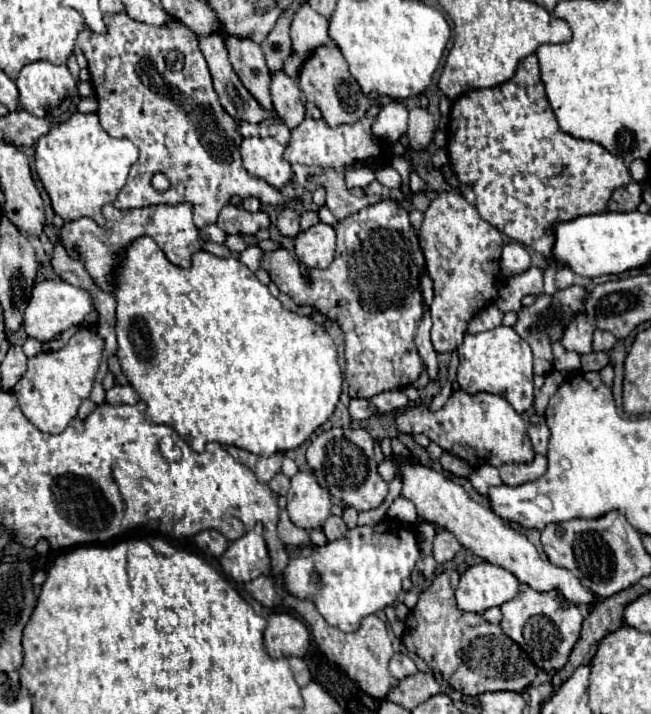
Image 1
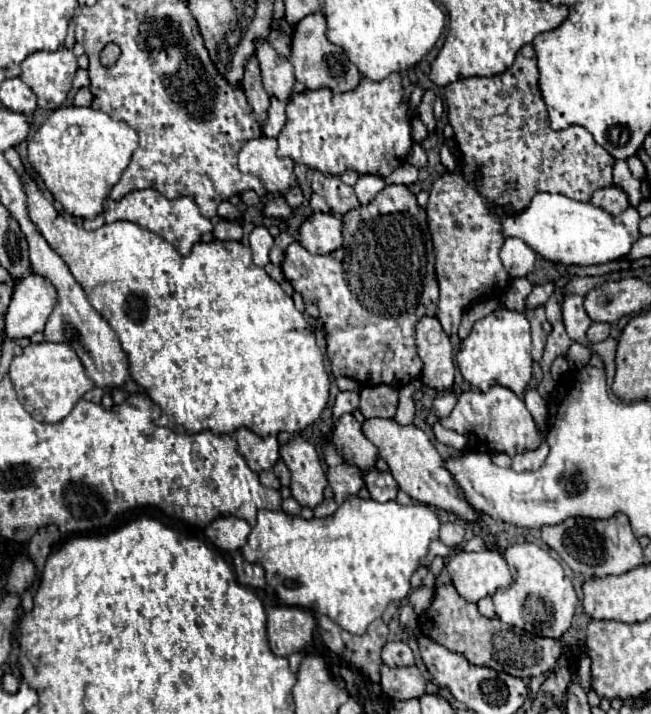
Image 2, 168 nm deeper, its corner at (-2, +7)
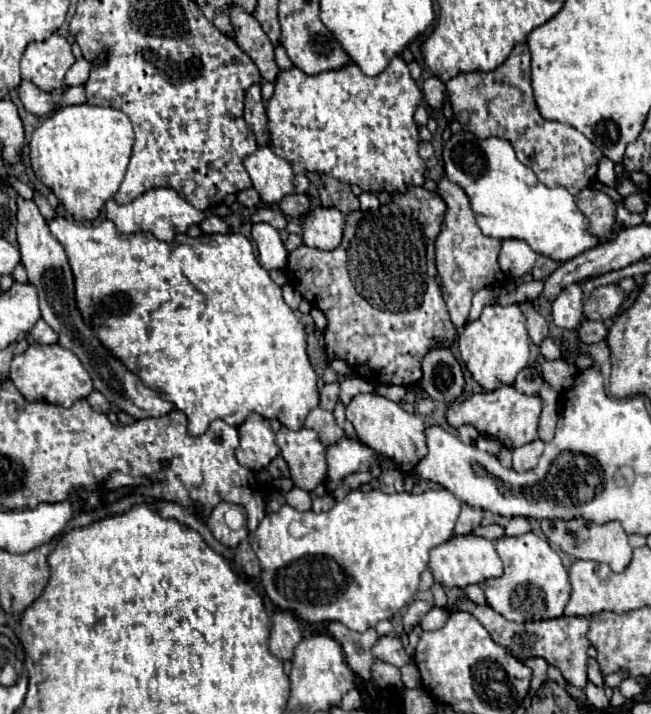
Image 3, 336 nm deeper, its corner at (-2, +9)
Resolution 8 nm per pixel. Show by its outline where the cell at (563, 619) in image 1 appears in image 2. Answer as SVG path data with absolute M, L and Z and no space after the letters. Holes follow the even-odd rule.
M519 543L509 547L505 551L505 561L513 571L513 583L493 595L497 617L503 623L525 629L533 635L561 639L571 627L577 607L577 593L559 561L535 543Z

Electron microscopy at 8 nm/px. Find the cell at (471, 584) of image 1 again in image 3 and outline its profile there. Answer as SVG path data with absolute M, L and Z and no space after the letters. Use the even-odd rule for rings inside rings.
M453 535L445 543L433 547L429 551L429 569L433 579L443 587L467 587L471 583L481 583L489 577L501 577L503 565L495 551L495 545L477 535Z

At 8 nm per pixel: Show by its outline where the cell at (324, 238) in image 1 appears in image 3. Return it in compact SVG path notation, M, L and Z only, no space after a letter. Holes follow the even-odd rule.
M317 207L313 209L303 223L303 243L307 247L331 251L339 247L343 237L345 219L333 207Z

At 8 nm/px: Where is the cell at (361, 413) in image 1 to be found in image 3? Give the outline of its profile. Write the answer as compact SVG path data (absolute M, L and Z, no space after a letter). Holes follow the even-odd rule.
M331 383L331 385L323 385L323 389L319 391L319 407L333 411L335 403L339 401L339 385Z

